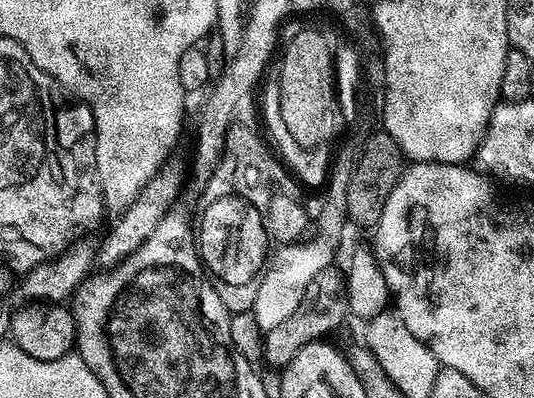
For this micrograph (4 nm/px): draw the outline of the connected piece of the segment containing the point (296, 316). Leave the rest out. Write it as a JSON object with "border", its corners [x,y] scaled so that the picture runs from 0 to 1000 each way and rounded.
{"border":[[[627,673],[596,683],[573,716],[573,734],[558,761],[558,774],[521,822],[506,824],[494,842],[494,910],[509,925],[530,925],[569,869],[582,869],[605,839],[629,829],[648,802],[648,698]]]}

